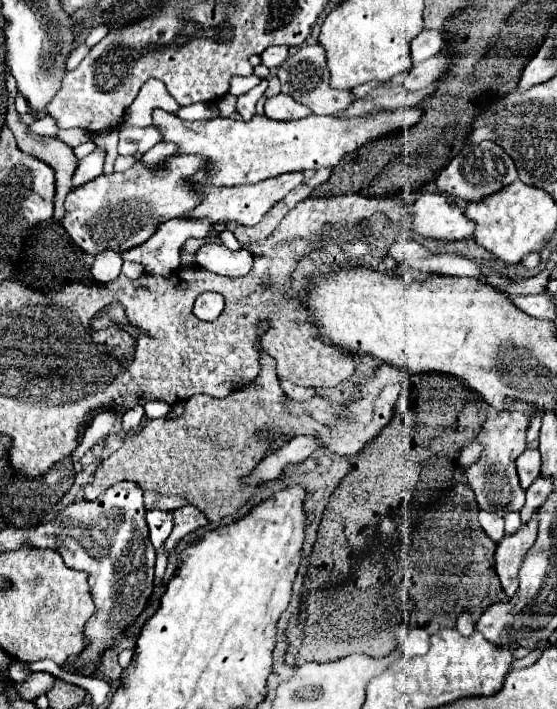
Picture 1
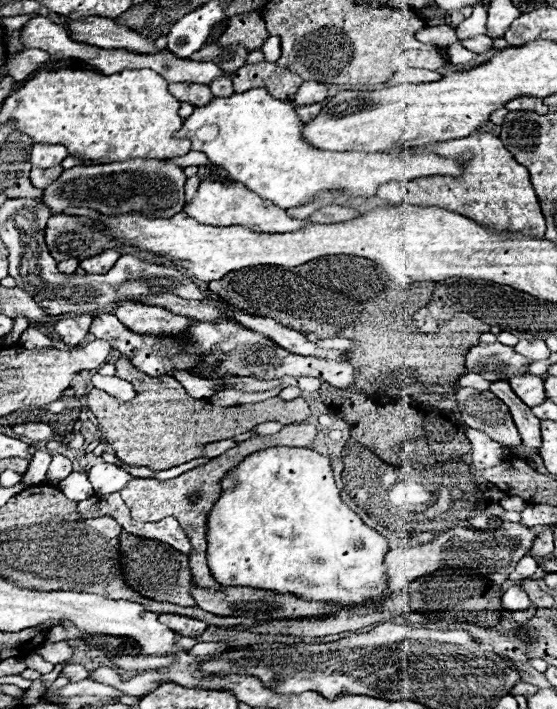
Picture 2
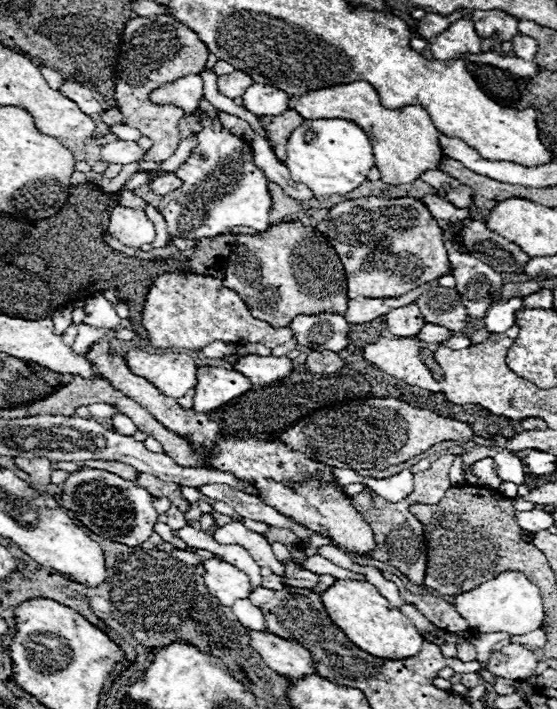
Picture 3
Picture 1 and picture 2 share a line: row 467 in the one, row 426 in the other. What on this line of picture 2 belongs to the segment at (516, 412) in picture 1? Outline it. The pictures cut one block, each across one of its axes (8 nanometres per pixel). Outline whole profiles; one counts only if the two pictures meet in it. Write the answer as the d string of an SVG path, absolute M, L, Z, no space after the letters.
M458 388L456 402L466 426L484 430L492 440L504 446L518 446L522 442L506 404L490 390L476 392L472 388Z

